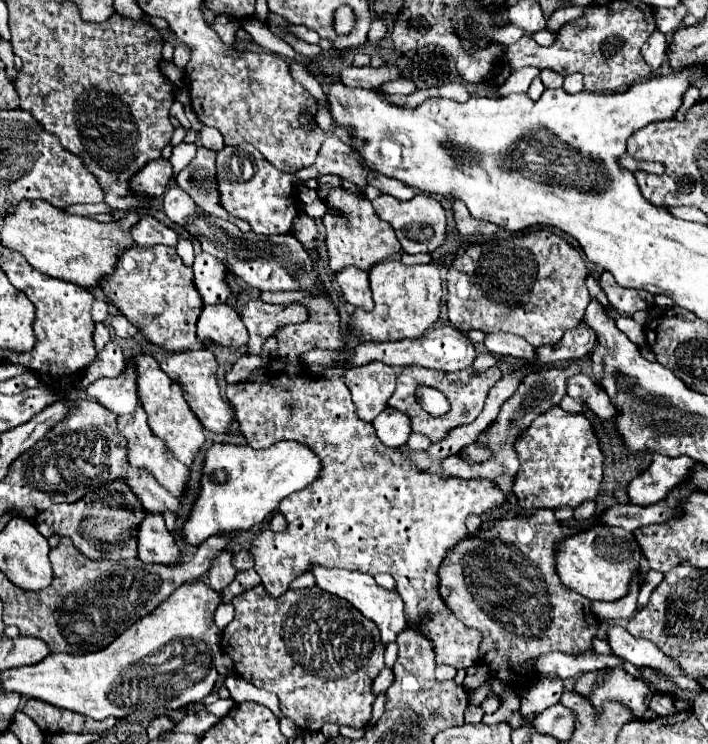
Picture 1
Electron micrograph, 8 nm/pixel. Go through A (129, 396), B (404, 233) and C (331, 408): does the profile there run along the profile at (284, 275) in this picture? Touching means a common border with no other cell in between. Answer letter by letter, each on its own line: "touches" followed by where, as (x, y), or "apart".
A: apart
B: apart
C: touches (299, 289)

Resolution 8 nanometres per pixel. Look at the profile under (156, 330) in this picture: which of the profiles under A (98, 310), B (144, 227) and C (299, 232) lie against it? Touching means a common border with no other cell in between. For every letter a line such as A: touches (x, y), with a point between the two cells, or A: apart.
A: touches (106, 300)
B: touches (154, 244)
C: apart

